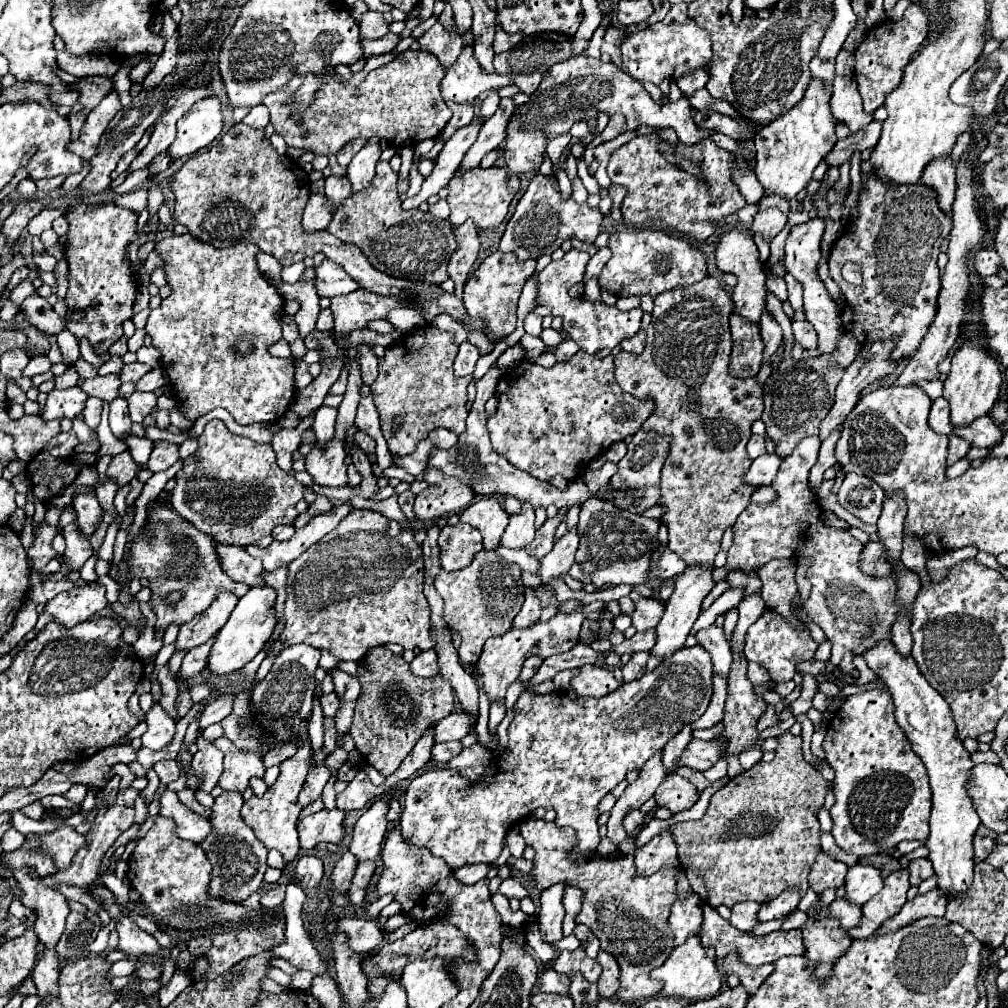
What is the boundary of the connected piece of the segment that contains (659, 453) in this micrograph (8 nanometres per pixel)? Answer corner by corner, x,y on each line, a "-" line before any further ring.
637,431
629,443
627,455
617,463
619,471
611,477
613,489
643,489
657,485
663,463
669,455
671,437
657,431

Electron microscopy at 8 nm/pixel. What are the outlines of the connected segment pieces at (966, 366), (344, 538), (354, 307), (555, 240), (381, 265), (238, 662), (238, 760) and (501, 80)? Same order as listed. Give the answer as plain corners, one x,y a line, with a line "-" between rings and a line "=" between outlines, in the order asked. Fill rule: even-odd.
969,339
955,355
951,363
951,371
945,379
943,397
951,403
951,423
953,425
965,425
973,419
985,415
991,411
995,399
999,397
999,387
1003,383
1003,375
999,369
997,359
991,351
985,349
983,341
=
353,509
337,529
321,539
321,543
315,543
309,551
291,561
287,583
289,595
285,603
287,625
269,655
277,655
283,647
293,643
309,643
317,649
327,649
341,661
359,661
369,647
387,643
429,651
437,645
437,639
431,633
431,611
423,595
423,586
423,553
413,533
377,511
=
357,289
353,295
339,295
331,299
331,311
335,315
335,331
349,333
353,329
365,329
371,319
385,319
391,309
399,307
397,299
=
537,173
529,183
527,191
523,193
521,201
517,203
517,209
511,221
507,223
505,235
501,237
501,243
499,243
499,251
505,251
505,253
511,251
521,261
527,261
527,259
539,259
543,255
551,255
555,249
561,247
563,241
571,237
585,243
593,243
601,231
599,227
603,217
605,215
599,211
599,207
589,207
587,203
575,203
571,197
561,199
557,183
551,181
551,177
543,177
541,173
-
567,227
569,227
569,237
565,239
=
379,161
371,187
345,199
327,231
345,243
357,245
375,269
391,277
441,285
449,279
447,263
457,249
453,229
445,219
437,219
429,211
405,211
397,195
397,179
399,175
391,169
389,161
=
253,587
247,595
243,595
237,603
237,607
233,609
233,615
229,617
229,621
223,625
223,629
217,633
217,641
211,649
209,655
209,665
207,669
211,669
217,675
227,675
233,673
237,669
241,669
243,665
247,665
269,641
273,629
275,629
275,597
277,591
271,587
=
225,737
214,740
213,744
225,755
224,769
221,774
223,791
243,793
249,787
249,779
251,777
263,777
265,775
265,765
263,765
259,753
239,751
=
463,45
461,55
453,63
453,67
447,69
441,81
441,95
445,101
473,103
479,93
499,91
507,85
513,85
513,79
509,75
483,71
473,57
473,45

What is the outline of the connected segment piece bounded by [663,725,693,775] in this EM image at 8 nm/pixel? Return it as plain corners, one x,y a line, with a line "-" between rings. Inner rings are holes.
685,725
673,739
669,739
669,743
663,749
665,755
665,767
667,767
667,775
673,773
669,771
669,767
673,767
673,763
677,763
677,755
681,755
681,751
687,747
687,743
691,741
691,725

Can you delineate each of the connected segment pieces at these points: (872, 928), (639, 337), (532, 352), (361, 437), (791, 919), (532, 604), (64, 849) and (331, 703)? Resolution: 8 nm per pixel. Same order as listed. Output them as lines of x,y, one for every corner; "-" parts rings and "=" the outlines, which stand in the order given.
907,869
891,873
885,879
885,887
863,905
861,921
857,927
849,929
849,935
853,939
871,937
877,931
877,927
881,927
887,919
901,911
901,907
907,901
907,889
909,889
=
640,329
634,336
633,339
625,339
622,341
621,349
629,352
635,353
635,355
641,355
641,351
645,349
645,331
=
527,333
520,339
520,343
523,345
527,356
529,356
531,360
535,360
543,353
543,349
545,348
545,344
539,337
534,337
=
357,431
357,445
367,453
367,455
373,455
375,453
375,439
371,439
367,433
363,431
=
795,909
793,913
789,913
789,915
785,917
785,921
781,923
781,929
783,929
783,931
791,931
791,929
801,929
801,927
803,927
803,923
805,923
805,919
807,919
807,915
805,915
803,911
=
527,587
527,589
525,589
525,603
523,603
521,611
519,611
517,617
515,617
513,627
519,627
519,629
529,627
533,621
539,621
539,613
541,613
541,601
539,601
539,597
535,595
535,589
=
61,827
55,833
41,835
41,851
47,851
53,855
53,861
59,869
69,867
73,855
79,851
81,845
85,845
85,835
79,835
73,827
=
335,693
321,695
319,703
321,703
321,709
323,709
323,717
333,717
339,709
339,697

